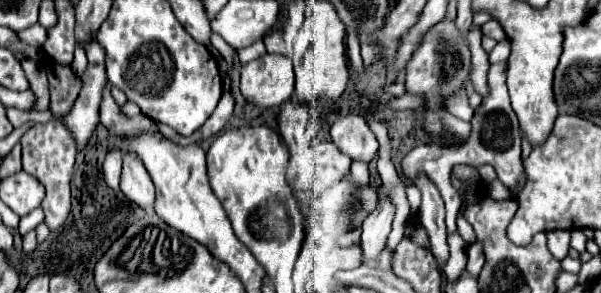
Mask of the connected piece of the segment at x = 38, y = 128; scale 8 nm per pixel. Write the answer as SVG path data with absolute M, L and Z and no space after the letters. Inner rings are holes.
M48 122L48 124L36 124L32 130L28 130L22 138L22 166L28 174L36 176L46 186L46 198L42 202L44 210L44 224L54 232L58 226L62 226L70 214L70 178L72 178L72 166L74 166L74 140L70 138L70 132L60 122Z

